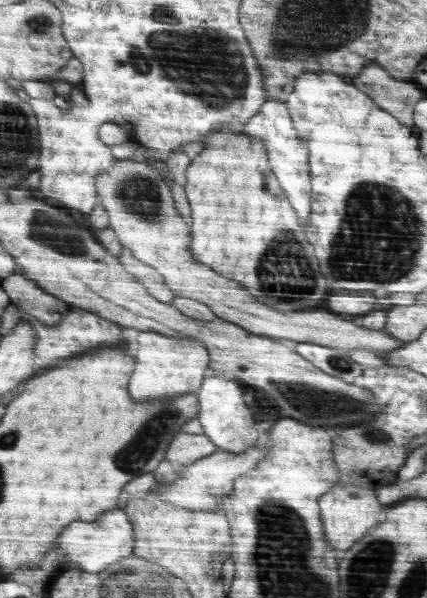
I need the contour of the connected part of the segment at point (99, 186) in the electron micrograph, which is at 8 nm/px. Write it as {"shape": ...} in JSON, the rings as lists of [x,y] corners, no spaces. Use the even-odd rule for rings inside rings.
{"shape":[[[115,160],[111,169],[97,175],[95,189],[98,203],[108,210],[109,227],[116,233],[121,245],[131,249],[133,255],[143,263],[154,267],[175,295],[210,306],[217,318],[257,336],[286,341],[291,339],[297,343],[309,342],[339,351],[367,350],[382,356],[395,352],[404,344],[384,331],[357,326],[355,318],[349,315],[331,315],[329,311],[297,311],[283,315],[257,303],[257,299],[241,289],[239,283],[229,279],[225,281],[213,269],[197,263],[189,253],[189,225],[175,209],[169,185],[161,179],[159,172],[145,162]]]}

